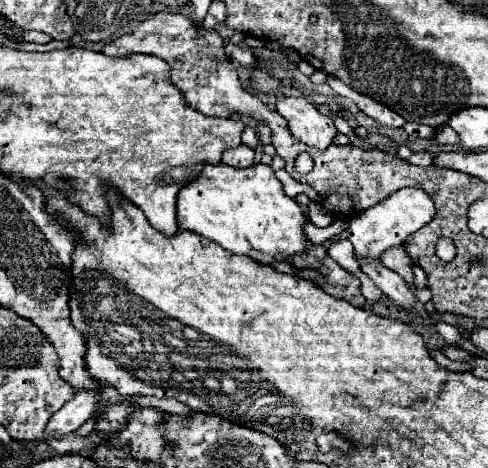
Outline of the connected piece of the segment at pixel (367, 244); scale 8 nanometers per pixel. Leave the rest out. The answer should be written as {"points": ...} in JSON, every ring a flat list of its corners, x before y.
{"points":[[402,189,396,191,394,195,388,195,384,201,376,203,374,207,360,211,354,215,348,223,348,239,354,245,354,255,356,259,370,259,370,261,380,261,382,255,392,249,400,247,406,237,410,237,414,231,418,231,422,225,426,225,434,217,434,203,428,193,422,189]]}

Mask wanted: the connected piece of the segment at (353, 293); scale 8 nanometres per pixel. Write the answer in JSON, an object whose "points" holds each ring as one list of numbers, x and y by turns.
{"points":[[326,257,322,261,320,267,314,267,318,269,320,273,324,273,324,281,318,281,318,285,330,293,332,297,338,297,338,299,344,299,356,307,364,307,366,305,366,299,362,297,360,293,360,283,358,279,354,279,350,273,346,273,336,261,332,261,330,257]]}

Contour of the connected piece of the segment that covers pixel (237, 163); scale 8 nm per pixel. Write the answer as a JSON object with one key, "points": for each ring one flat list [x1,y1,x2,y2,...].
{"points":[[246,145,234,147,222,155,222,163,230,167,252,167,254,165,254,151]]}

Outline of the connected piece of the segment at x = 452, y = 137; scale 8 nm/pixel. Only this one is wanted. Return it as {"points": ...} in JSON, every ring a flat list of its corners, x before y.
{"points":[[442,125,438,131,436,131,436,141,440,145,456,145,458,143,458,135,452,131,450,125]]}

